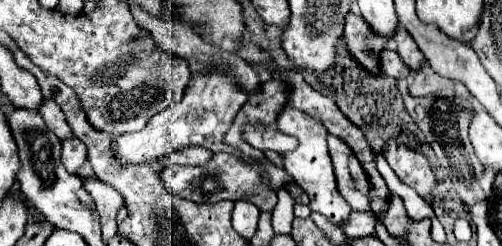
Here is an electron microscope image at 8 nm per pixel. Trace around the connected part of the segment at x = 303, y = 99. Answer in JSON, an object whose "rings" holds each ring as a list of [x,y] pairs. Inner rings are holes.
{"rings":[[[289,72],[289,74],[285,74],[285,80],[289,80],[291,84],[291,88],[293,88],[293,92],[291,92],[291,98],[289,98],[289,102],[291,102],[291,106],[293,108],[297,108],[297,110],[305,110],[305,112],[309,112],[309,116],[313,116],[313,118],[317,118],[317,120],[321,120],[321,124],[325,124],[325,128],[329,130],[329,134],[333,134],[333,136],[337,136],[337,138],[341,138],[345,144],[349,144],[351,146],[351,150],[355,152],[355,156],[357,156],[357,160],[361,162],[361,166],[365,168],[365,174],[369,176],[369,184],[373,184],[373,192],[371,192],[371,196],[373,196],[373,200],[371,200],[371,210],[375,212],[375,214],[381,214],[381,212],[385,212],[385,204],[387,204],[387,200],[389,200],[389,196],[391,196],[391,192],[389,192],[389,188],[387,188],[387,184],[385,184],[385,180],[381,178],[381,174],[379,174],[379,170],[377,170],[377,166],[375,166],[375,152],[371,150],[371,146],[367,144],[367,140],[365,140],[365,136],[363,136],[363,132],[361,132],[361,128],[357,128],[341,110],[339,110],[339,106],[333,102],[333,98],[329,98],[329,96],[323,96],[321,92],[317,92],[317,90],[313,90],[305,80],[303,80],[303,76],[301,74],[295,74],[295,72]]]}

